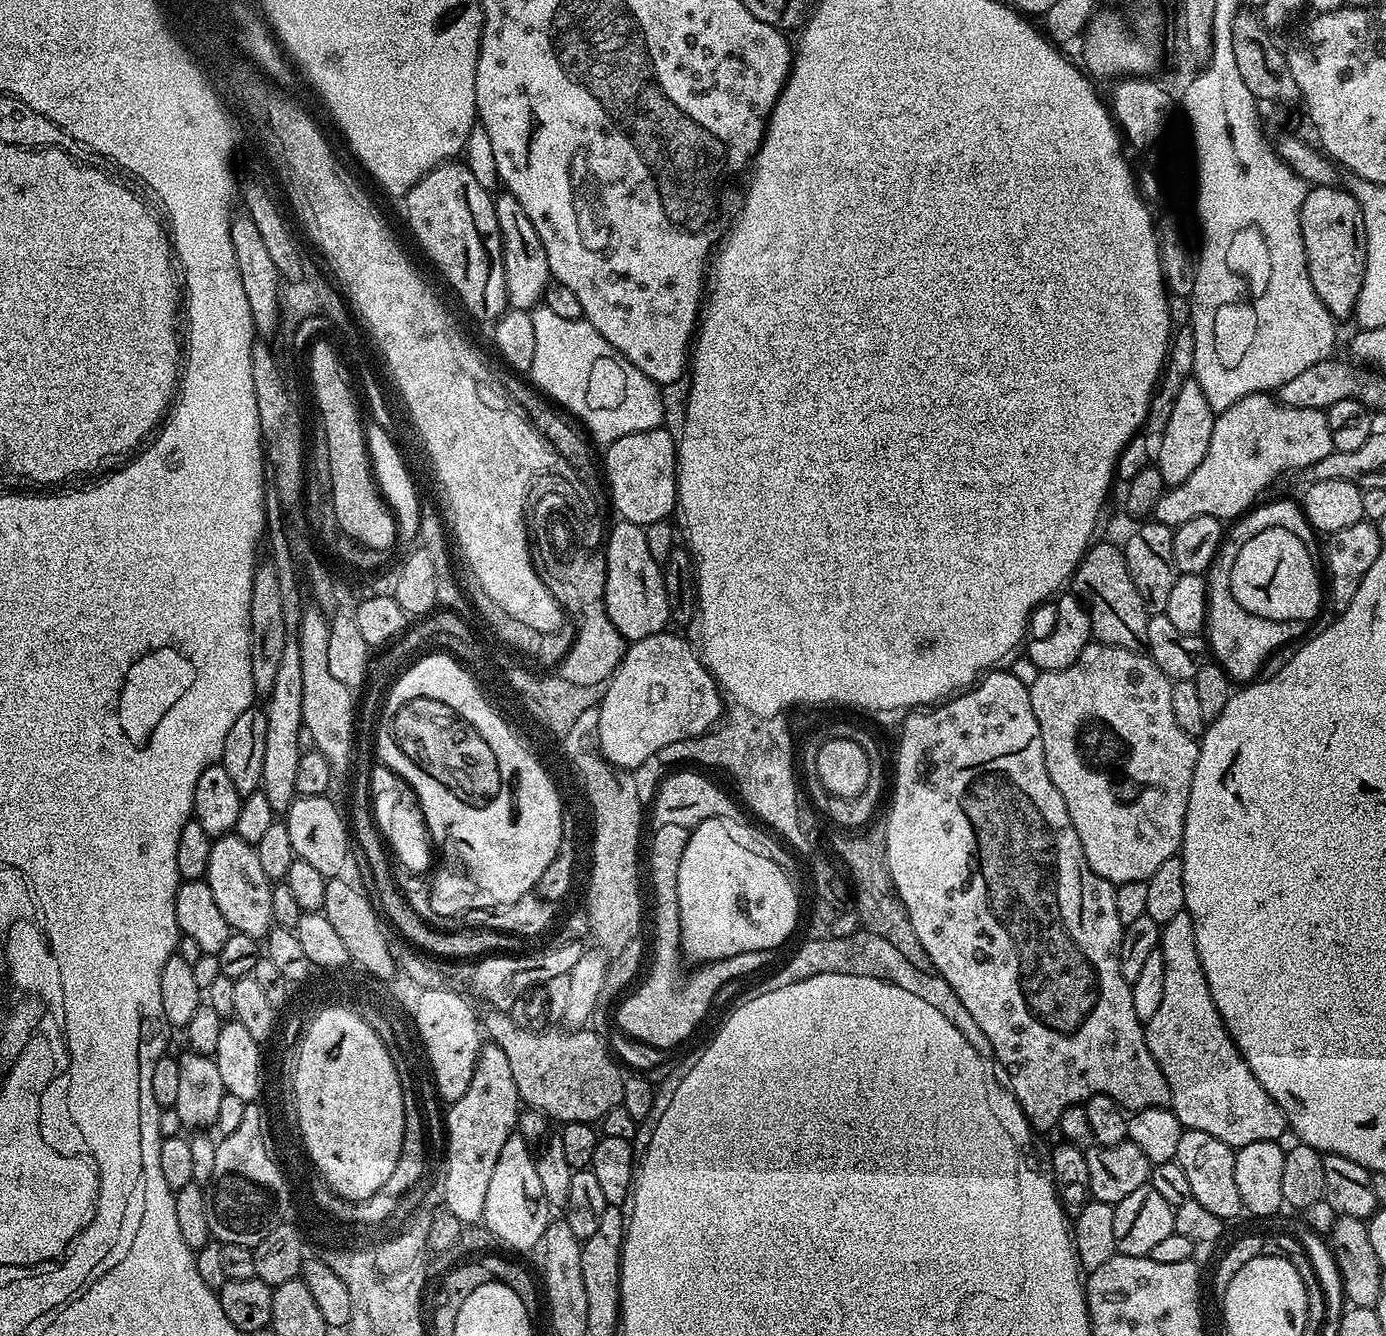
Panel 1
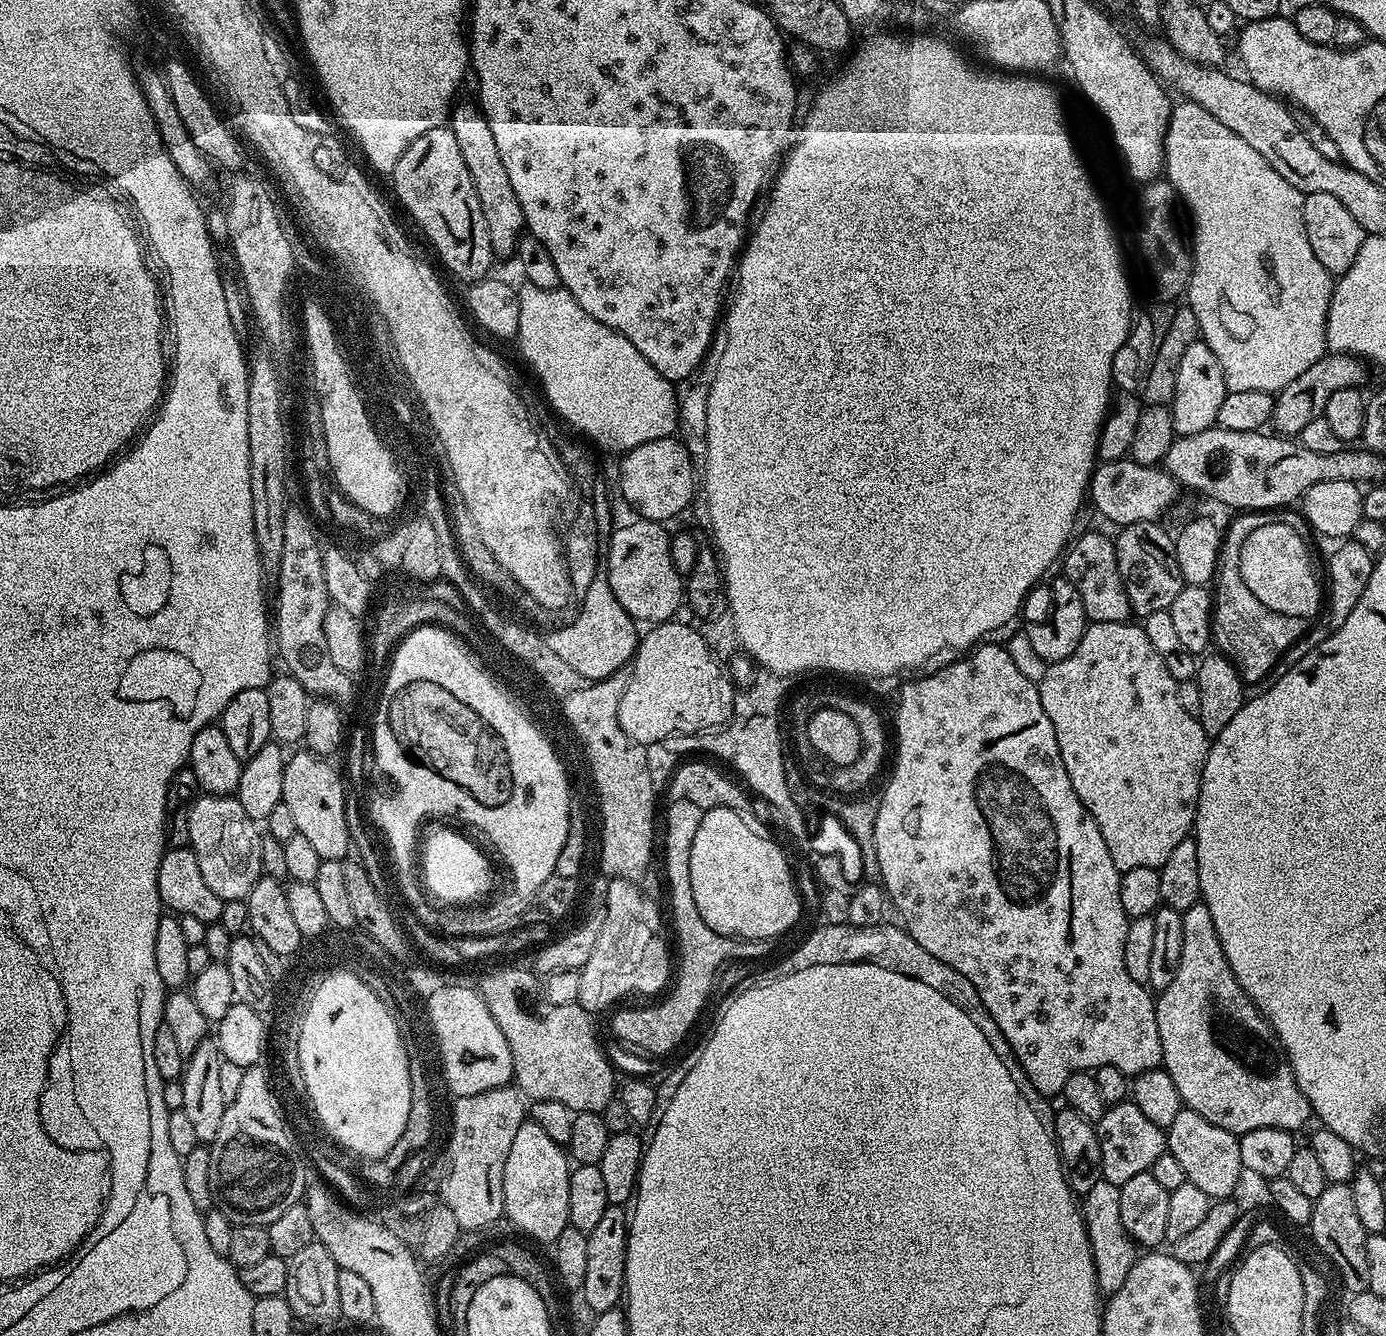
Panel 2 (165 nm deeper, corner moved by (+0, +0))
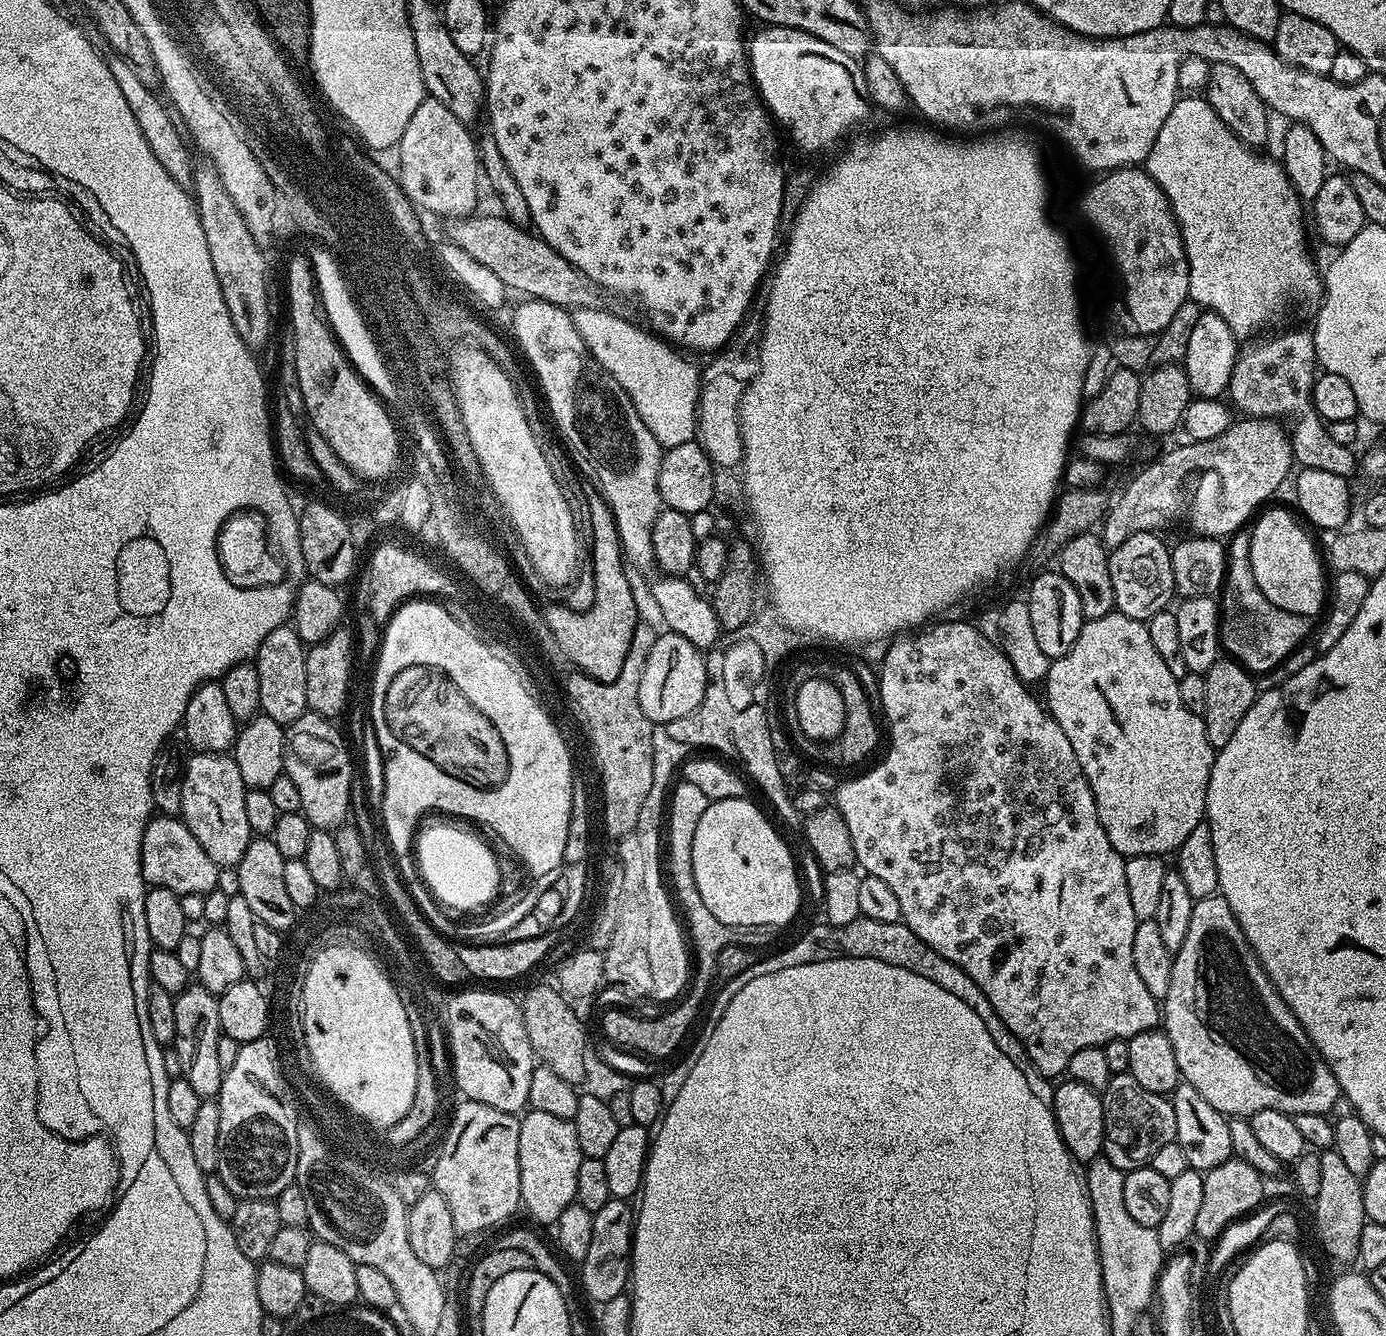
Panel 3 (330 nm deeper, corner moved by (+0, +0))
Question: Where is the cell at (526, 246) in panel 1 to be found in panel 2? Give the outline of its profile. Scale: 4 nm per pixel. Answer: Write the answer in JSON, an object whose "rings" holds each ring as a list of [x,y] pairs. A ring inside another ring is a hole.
{"rings":[[[457,103],[450,113],[450,127],[454,138],[458,138],[458,150],[466,161],[466,170],[470,170],[470,179],[474,181],[474,190],[478,190],[478,202],[482,206],[482,218],[486,222],[486,234],[490,234],[490,246],[497,257],[512,256],[520,245],[520,237],[525,235],[526,225],[522,214],[522,202],[510,186],[506,166],[498,155],[498,145],[490,131],[490,122],[486,122],[483,112],[475,103]]]}

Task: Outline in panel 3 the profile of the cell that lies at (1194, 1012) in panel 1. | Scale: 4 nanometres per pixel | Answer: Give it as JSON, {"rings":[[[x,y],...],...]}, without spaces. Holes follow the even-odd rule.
{"rings":[[[1217,894],[1196,901],[1194,914],[1190,914],[1190,931],[1186,934],[1186,942],[1182,942],[1182,946],[1174,954],[1172,975],[1176,978],[1192,976],[1192,996],[1172,994],[1167,997],[1166,1007],[1162,1012],[1162,1030],[1170,1038],[1170,1046],[1174,1046],[1174,1059],[1178,1061],[1181,1081],[1194,1086],[1194,1090],[1198,1090],[1198,1094],[1202,1094],[1202,1098],[1206,1098],[1206,1102],[1210,1102],[1210,1106],[1214,1106],[1214,1110],[1221,1112],[1225,1118],[1251,1118],[1258,1110],[1282,1110],[1286,1115],[1294,1118],[1298,1114],[1328,1114],[1331,1113],[1332,1107],[1335,1109],[1339,1105],[1342,1093],[1338,1086],[1338,1078],[1334,1078],[1330,1066],[1313,1048],[1312,1039],[1304,1032],[1303,1026],[1290,1010],[1290,1006],[1286,1006],[1286,1002],[1280,997],[1267,974],[1264,973],[1260,960],[1248,945],[1246,934],[1242,934],[1242,930],[1234,918],[1234,910],[1230,910],[1230,902],[1226,902],[1224,896]]]}

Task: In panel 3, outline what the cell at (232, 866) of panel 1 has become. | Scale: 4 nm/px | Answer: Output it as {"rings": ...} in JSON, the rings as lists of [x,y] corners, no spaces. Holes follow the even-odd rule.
{"rings":[[[196,752],[184,762],[182,810],[184,825],[219,868],[235,868],[254,838],[246,818],[246,789],[235,759],[223,752]]]}

